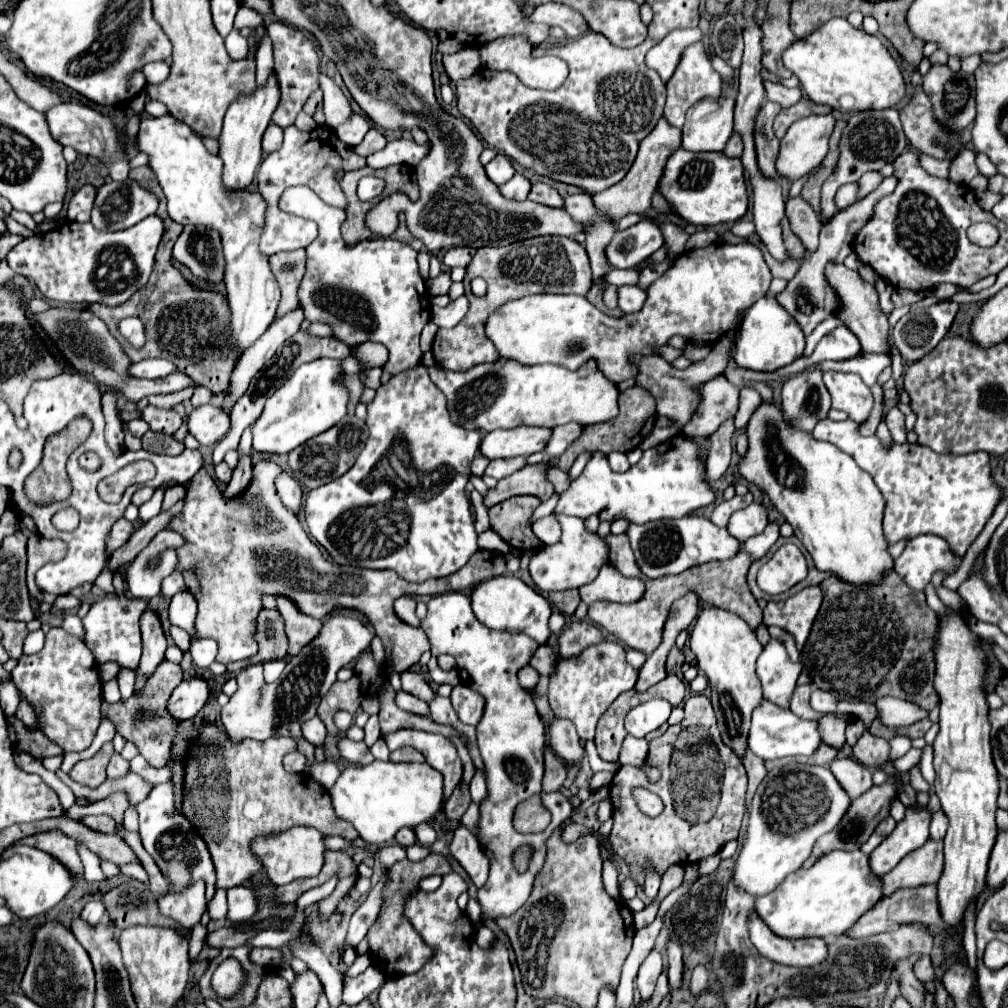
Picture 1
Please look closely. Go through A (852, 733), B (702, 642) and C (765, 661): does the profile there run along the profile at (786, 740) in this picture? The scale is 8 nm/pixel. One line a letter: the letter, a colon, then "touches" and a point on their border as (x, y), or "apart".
A: apart
B: touches (750, 724)
C: touches (775, 703)

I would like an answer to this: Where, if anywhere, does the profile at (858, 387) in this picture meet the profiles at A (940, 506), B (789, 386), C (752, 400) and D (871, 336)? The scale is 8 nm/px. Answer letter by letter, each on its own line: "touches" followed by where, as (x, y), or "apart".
A: touches (853, 421)
B: touches (826, 388)
C: apart
D: apart

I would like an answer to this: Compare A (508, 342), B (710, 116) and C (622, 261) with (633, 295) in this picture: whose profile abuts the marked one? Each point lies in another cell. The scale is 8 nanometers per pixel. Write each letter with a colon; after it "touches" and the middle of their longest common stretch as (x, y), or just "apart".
A: touches (642, 305)
B: apart
C: apart

